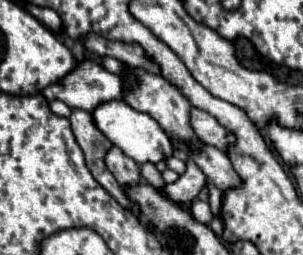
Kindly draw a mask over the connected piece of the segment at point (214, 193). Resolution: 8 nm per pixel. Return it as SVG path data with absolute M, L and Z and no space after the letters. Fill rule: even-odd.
M207 182L206 187L209 190L208 202L211 206L211 212L213 212L215 216L219 215L221 212L223 192L209 182Z

